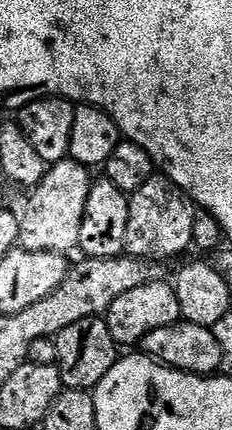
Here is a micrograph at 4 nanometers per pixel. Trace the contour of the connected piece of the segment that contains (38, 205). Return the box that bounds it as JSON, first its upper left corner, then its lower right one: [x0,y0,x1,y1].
[20,160,94,255]

